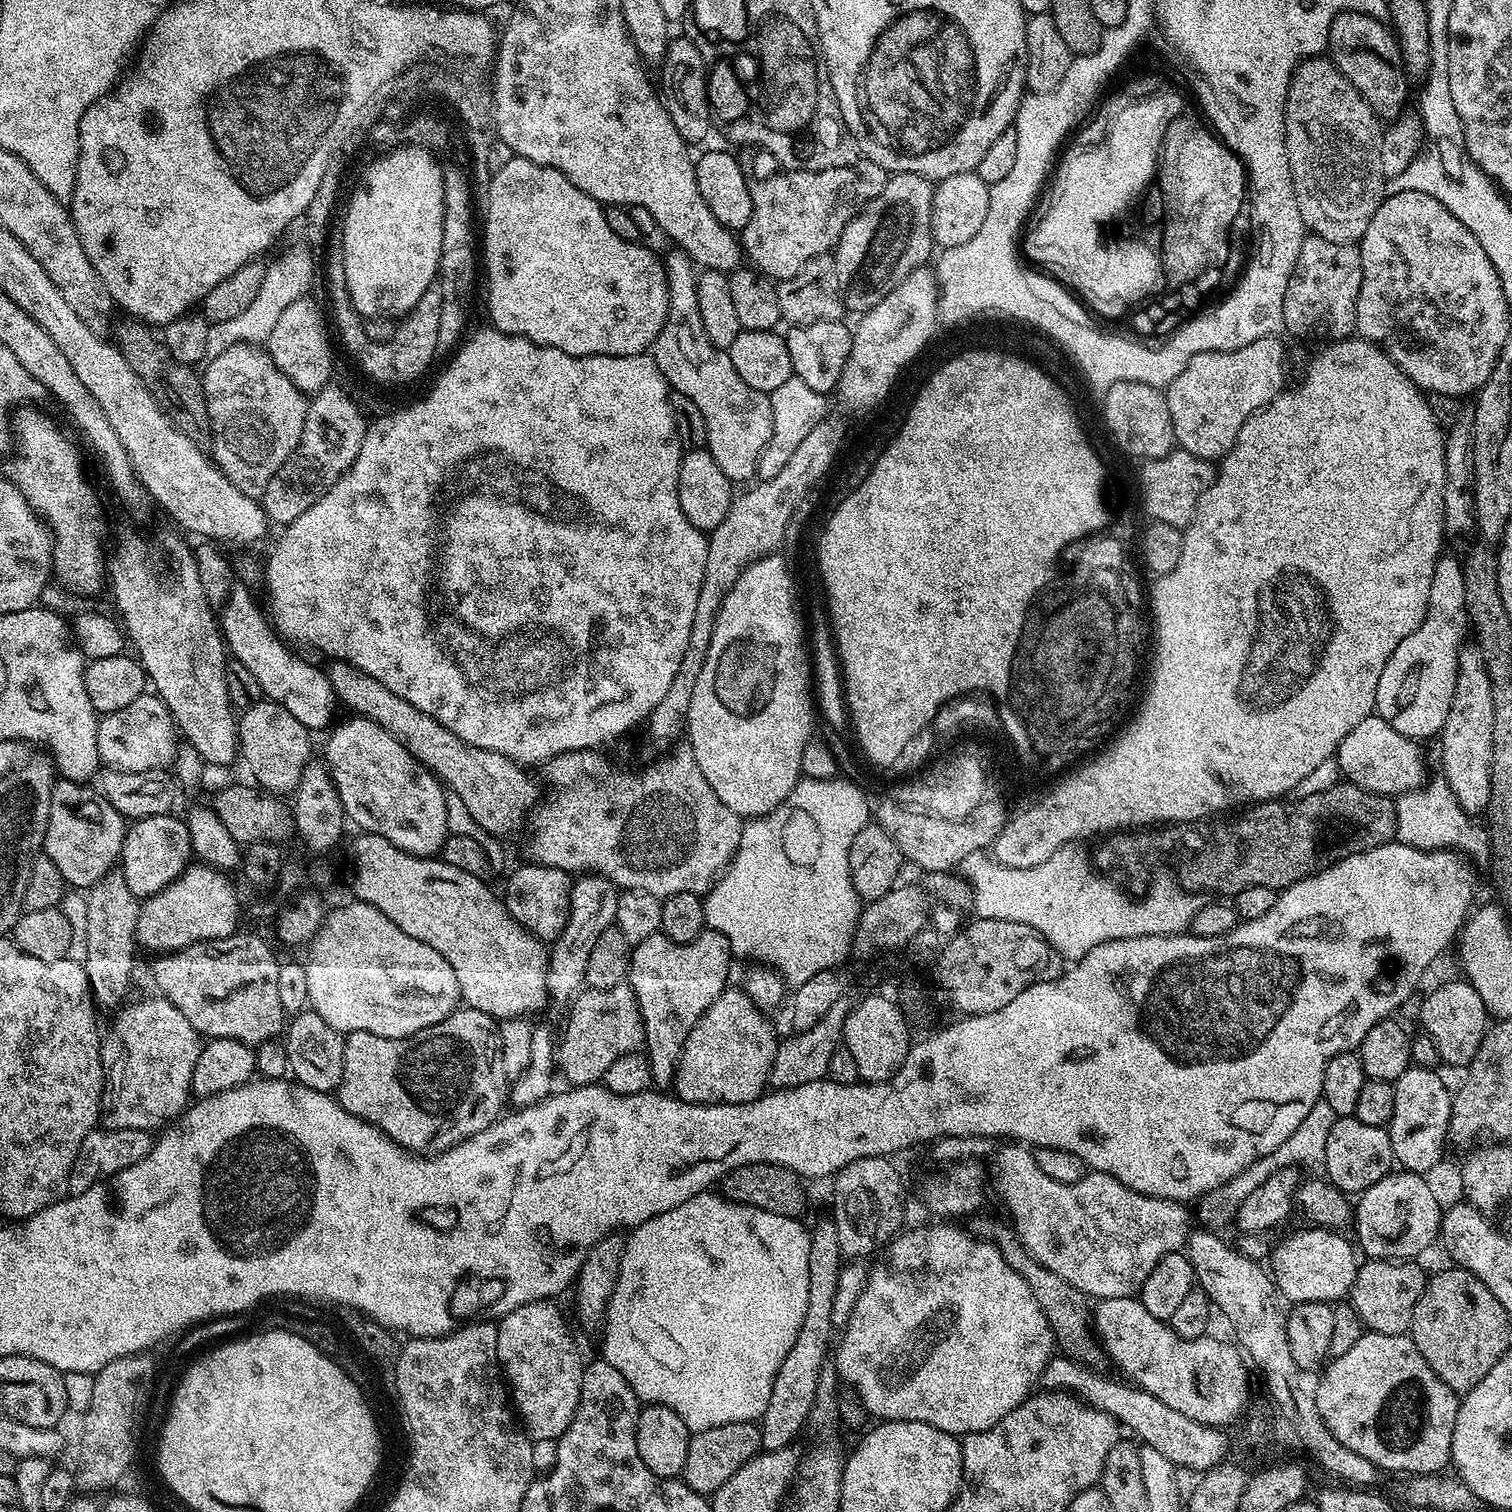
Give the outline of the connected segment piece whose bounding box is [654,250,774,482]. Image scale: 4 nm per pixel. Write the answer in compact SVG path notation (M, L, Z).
M672 250L668 257L665 255L662 263L668 279L669 320L662 326L654 345L656 365L669 389L686 394L686 398L698 406L702 418L706 418L706 447L722 474L733 482L748 480L757 475L760 455L772 437L772 397L754 390L754 386L746 386L746 382L738 378L738 370L734 370L727 351L715 348L710 338L706 338L702 314L698 314L697 265L679 250Z

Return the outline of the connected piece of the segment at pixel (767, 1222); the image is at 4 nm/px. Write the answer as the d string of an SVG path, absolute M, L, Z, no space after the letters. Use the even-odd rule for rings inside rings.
M705 1190L692 1196L686 1202L674 1206L674 1210L666 1210L646 1222L631 1229L624 1242L624 1253L620 1263L620 1277L616 1283L616 1291L608 1300L608 1310L602 1321L604 1327L604 1352L602 1359L610 1362L622 1378L634 1390L636 1399L641 1402L664 1404L667 1408L676 1404L676 1352L680 1352L680 1364L684 1364L684 1352L688 1352L688 1364L696 1364L700 1360L700 1384L696 1384L696 1376L688 1376L692 1384L688 1384L688 1392L684 1392L684 1380L680 1380L680 1396L688 1396L688 1400L680 1400L680 1417L682 1422L693 1432L706 1430L708 1427L724 1426L726 1423L759 1421L766 1410L766 1402L770 1402L770 1394L774 1386L774 1378L778 1374L778 1366L790 1354L790 1346L794 1346L794 1338L804 1321L806 1306L810 1298L810 1232L803 1228L799 1219L782 1217L768 1210L758 1209L752 1205L738 1204L733 1200Z

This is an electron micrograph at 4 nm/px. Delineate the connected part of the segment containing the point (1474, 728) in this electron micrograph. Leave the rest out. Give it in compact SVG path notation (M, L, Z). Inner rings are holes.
M1465 643L1458 654L1454 702L1450 702L1450 714L1446 714L1446 722L1438 737L1438 743L1441 748L1440 758L1444 762L1442 778L1450 786L1458 806L1469 818L1475 818L1479 812L1480 815L1487 813L1492 785L1494 698L1484 659L1475 643Z

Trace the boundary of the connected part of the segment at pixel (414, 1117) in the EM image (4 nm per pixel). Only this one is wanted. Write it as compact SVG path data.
M457 1007L456 1011L451 1012L442 1022L406 1038L382 1038L378 1034L366 1034L365 1032L350 1032L344 1036L344 1073L338 1089L340 1104L359 1120L367 1120L369 1124L380 1129L405 1152L411 1152L417 1156L435 1156L437 1152L445 1152L447 1148L453 1148L456 1144L461 1144L463 1140L469 1140L474 1134L486 1130L505 1111L504 1104L506 1105L509 1089L510 1081L502 1070L500 1025L495 1016L488 1016L477 1008Z

